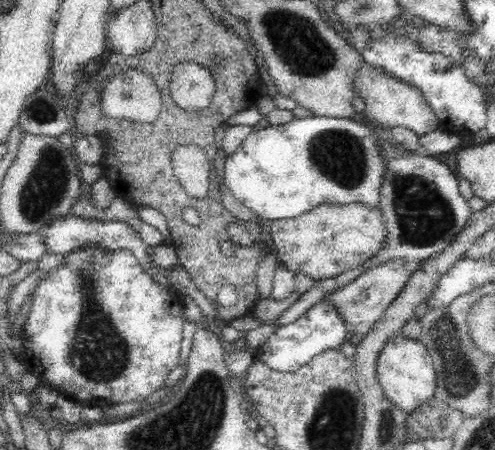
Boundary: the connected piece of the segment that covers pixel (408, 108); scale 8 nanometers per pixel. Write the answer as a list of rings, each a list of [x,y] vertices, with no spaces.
[[[365,66],[358,71],[358,78],[354,84],[354,94],[359,94],[365,101],[366,110],[364,115],[379,124],[382,129],[405,128],[414,134],[426,136],[441,129],[438,117],[432,111],[424,95],[415,86],[406,84],[397,78],[388,76],[382,70]]]

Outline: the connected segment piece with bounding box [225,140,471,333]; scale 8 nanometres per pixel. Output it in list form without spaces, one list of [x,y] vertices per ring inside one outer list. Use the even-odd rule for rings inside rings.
[[[378,140],[382,155],[386,159],[386,176],[382,184],[381,210],[386,221],[387,236],[383,248],[371,258],[368,258],[361,266],[356,266],[350,272],[344,272],[334,278],[316,281],[306,293],[290,305],[279,316],[270,321],[260,321],[253,314],[249,317],[232,319],[225,322],[227,326],[236,332],[252,332],[260,326],[274,326],[282,328],[288,324],[294,324],[308,309],[311,309],[321,298],[338,287],[348,284],[359,274],[371,269],[378,263],[388,259],[401,259],[411,264],[417,264],[422,259],[428,258],[435,252],[443,251],[452,240],[452,237],[463,227],[471,215],[469,204],[460,197],[458,192],[458,180],[444,163],[440,163],[436,157],[429,155],[418,156],[411,152],[405,152],[401,148],[398,153],[393,145]]]

